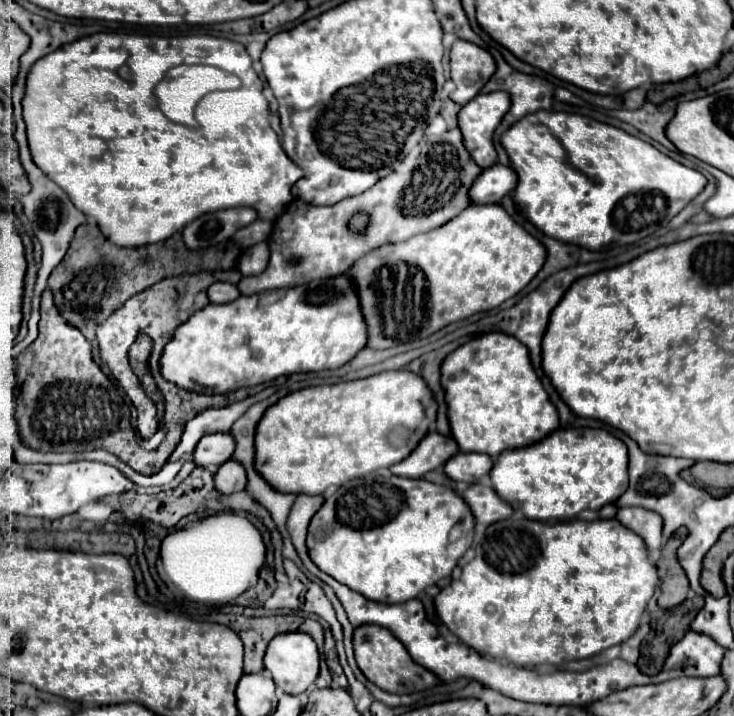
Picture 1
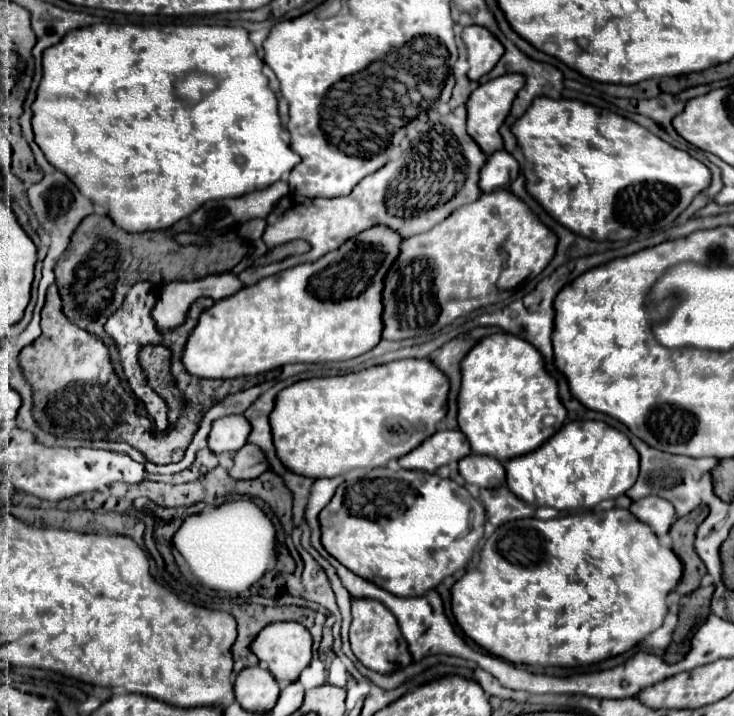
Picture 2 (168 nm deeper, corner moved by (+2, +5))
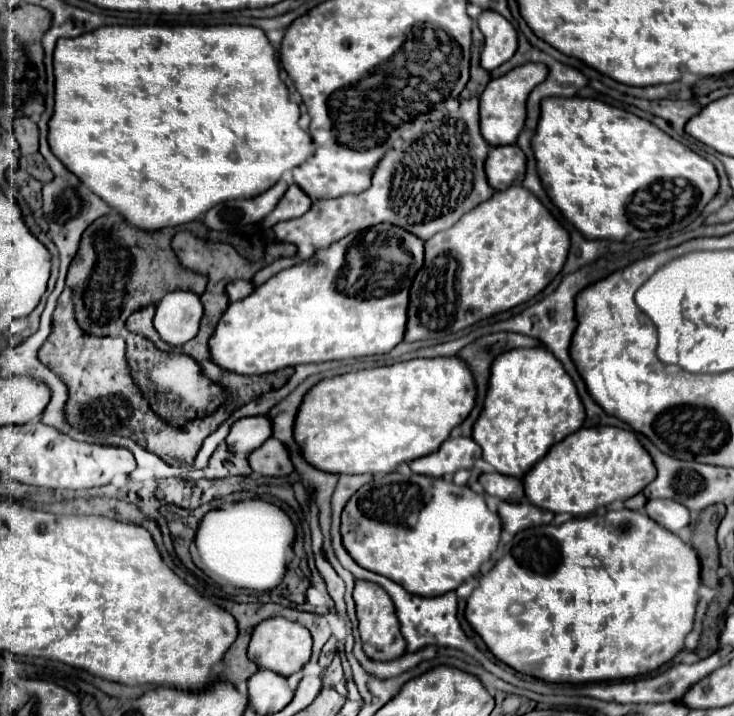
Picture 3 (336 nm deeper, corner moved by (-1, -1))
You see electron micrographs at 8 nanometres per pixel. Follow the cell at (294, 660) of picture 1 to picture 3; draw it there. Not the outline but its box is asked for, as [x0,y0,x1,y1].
[249,619,311,677]

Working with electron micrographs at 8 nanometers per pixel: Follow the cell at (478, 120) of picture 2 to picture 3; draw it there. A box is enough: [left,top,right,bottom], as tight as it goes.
[479,63,547,147]

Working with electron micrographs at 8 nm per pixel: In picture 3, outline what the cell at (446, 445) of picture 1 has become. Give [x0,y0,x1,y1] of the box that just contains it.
[409,437,481,477]

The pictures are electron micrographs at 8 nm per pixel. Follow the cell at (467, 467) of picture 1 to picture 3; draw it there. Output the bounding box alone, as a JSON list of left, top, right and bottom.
[479,473,525,501]

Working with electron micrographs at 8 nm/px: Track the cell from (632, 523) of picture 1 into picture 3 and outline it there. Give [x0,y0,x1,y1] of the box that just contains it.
[645,499,689,533]

